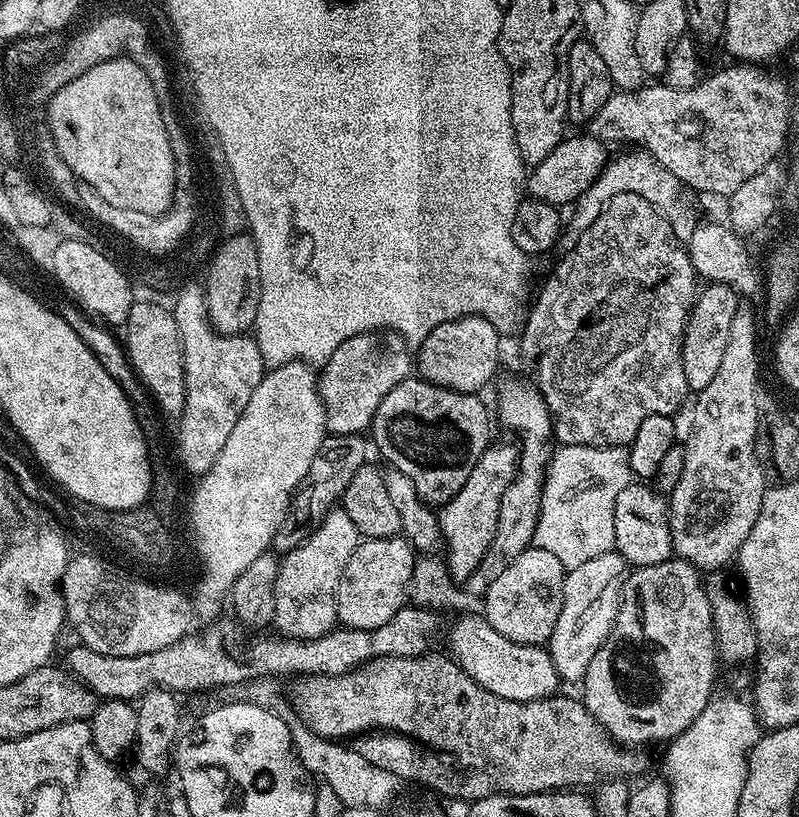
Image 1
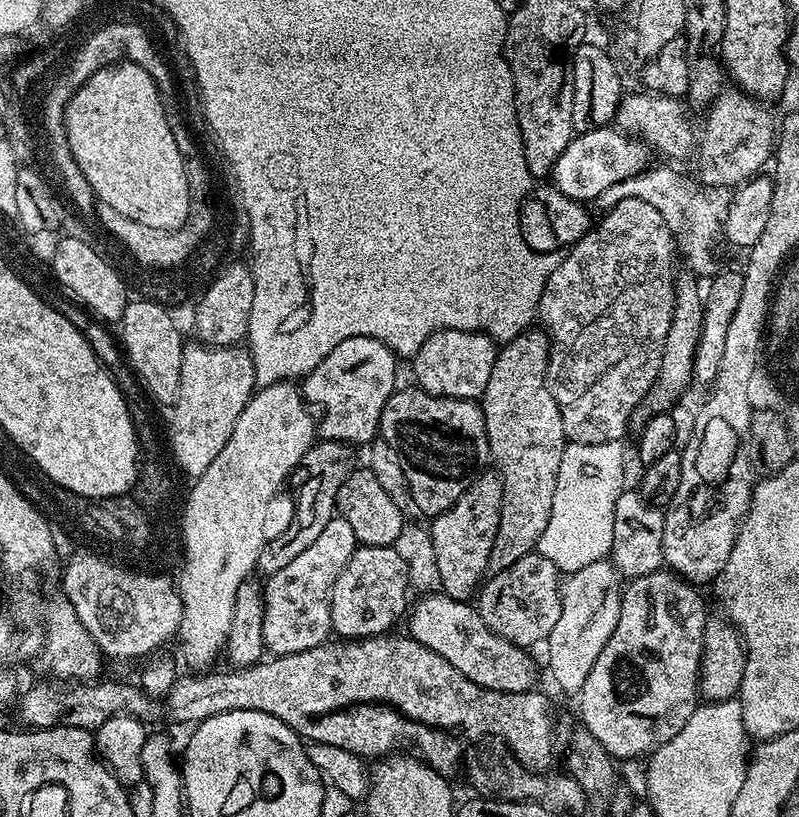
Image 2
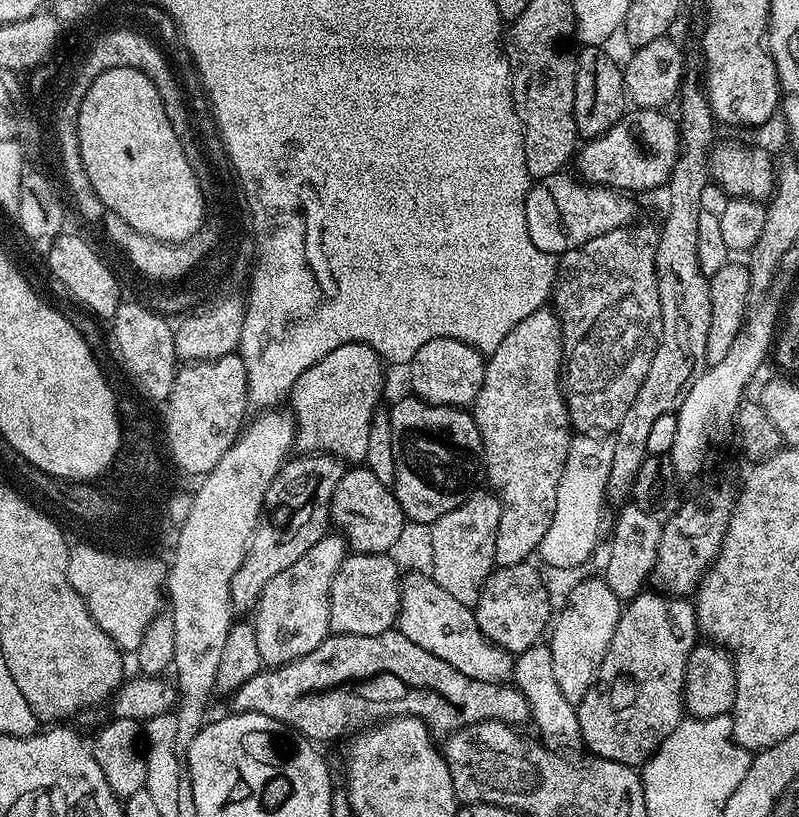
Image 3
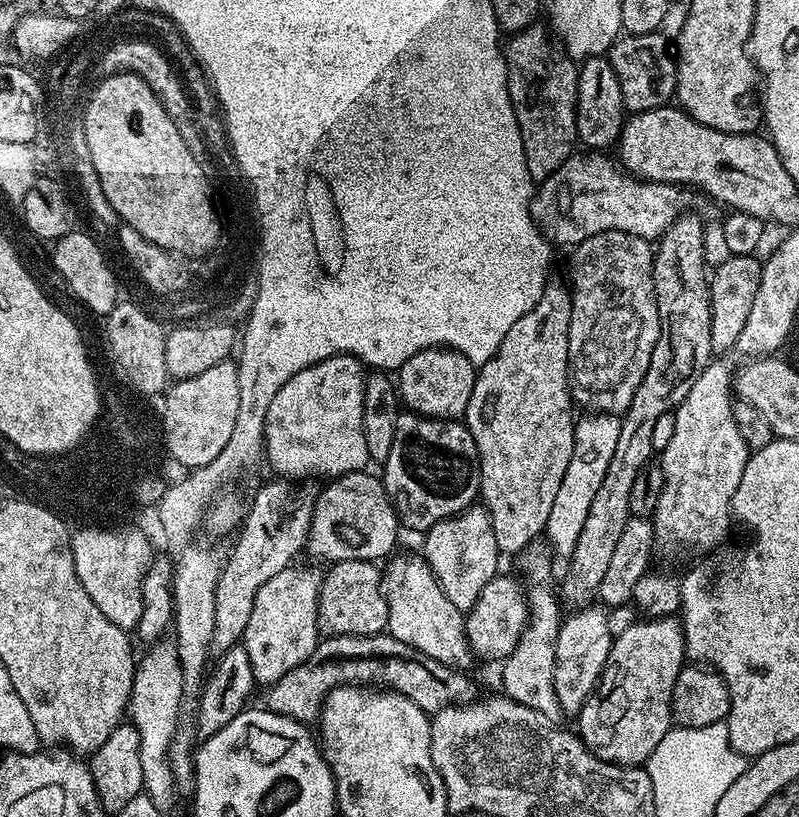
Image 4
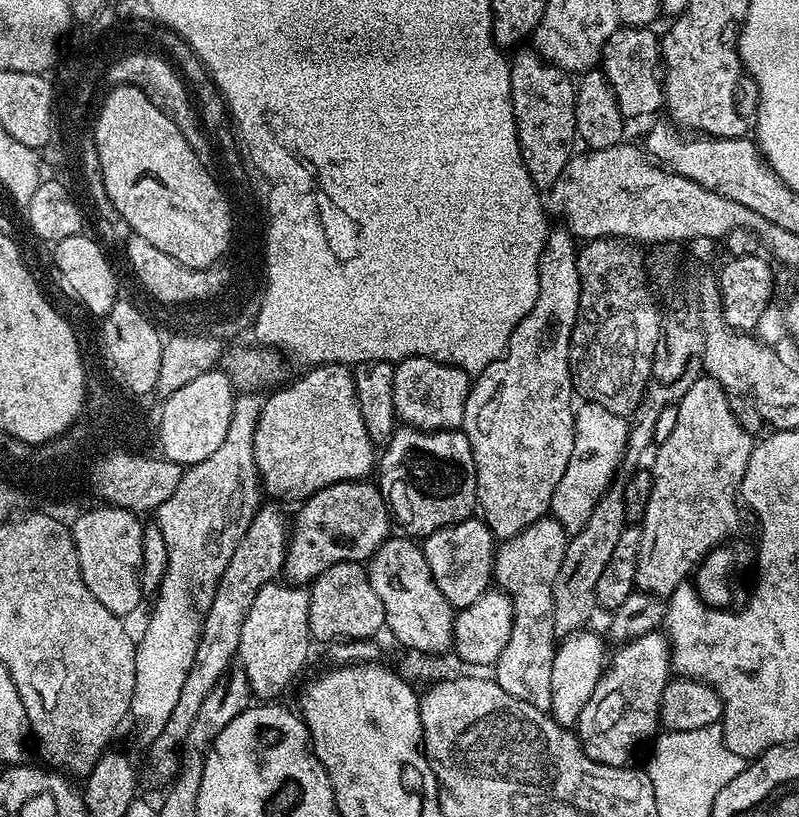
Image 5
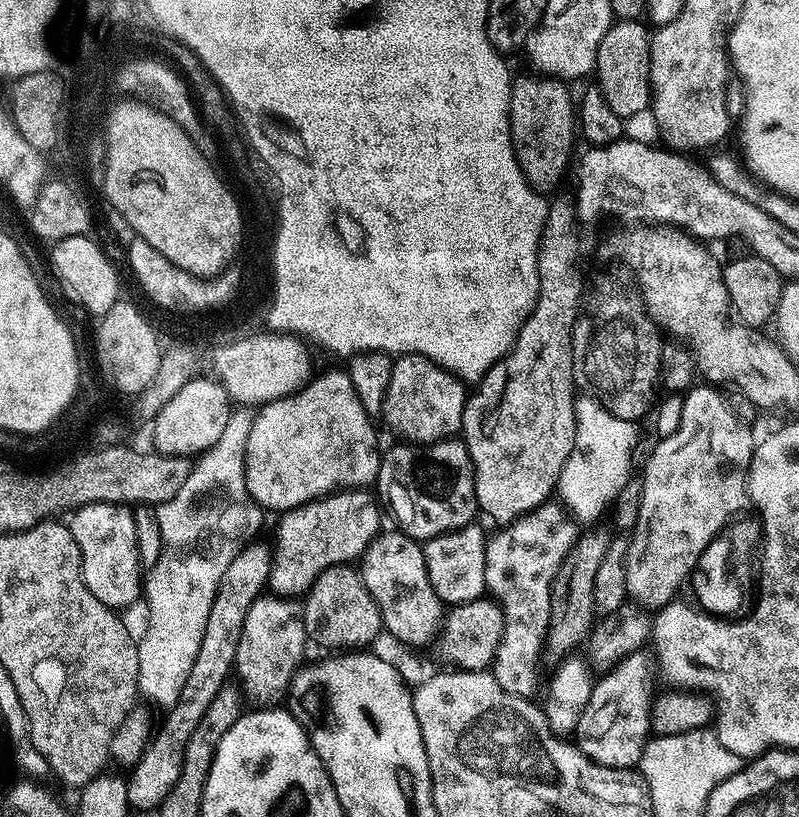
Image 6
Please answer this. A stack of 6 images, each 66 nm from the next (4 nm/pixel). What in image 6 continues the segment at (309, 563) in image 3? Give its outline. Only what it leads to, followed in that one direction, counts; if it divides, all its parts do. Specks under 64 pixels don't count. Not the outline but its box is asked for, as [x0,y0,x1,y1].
[234,595,308,706]

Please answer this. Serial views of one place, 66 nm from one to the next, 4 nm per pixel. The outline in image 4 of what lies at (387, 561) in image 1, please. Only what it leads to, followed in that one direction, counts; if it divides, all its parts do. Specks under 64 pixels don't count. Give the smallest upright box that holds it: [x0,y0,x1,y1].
[318,560,388,636]

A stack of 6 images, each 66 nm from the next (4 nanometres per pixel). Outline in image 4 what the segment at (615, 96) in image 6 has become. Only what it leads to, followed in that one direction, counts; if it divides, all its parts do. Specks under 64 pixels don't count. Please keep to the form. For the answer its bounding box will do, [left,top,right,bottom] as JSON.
[610,30,676,114]

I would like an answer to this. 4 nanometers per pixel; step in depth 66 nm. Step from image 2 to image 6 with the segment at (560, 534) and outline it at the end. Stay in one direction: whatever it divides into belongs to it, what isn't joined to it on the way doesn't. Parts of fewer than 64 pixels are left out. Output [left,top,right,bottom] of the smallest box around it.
[558,395,637,526]

